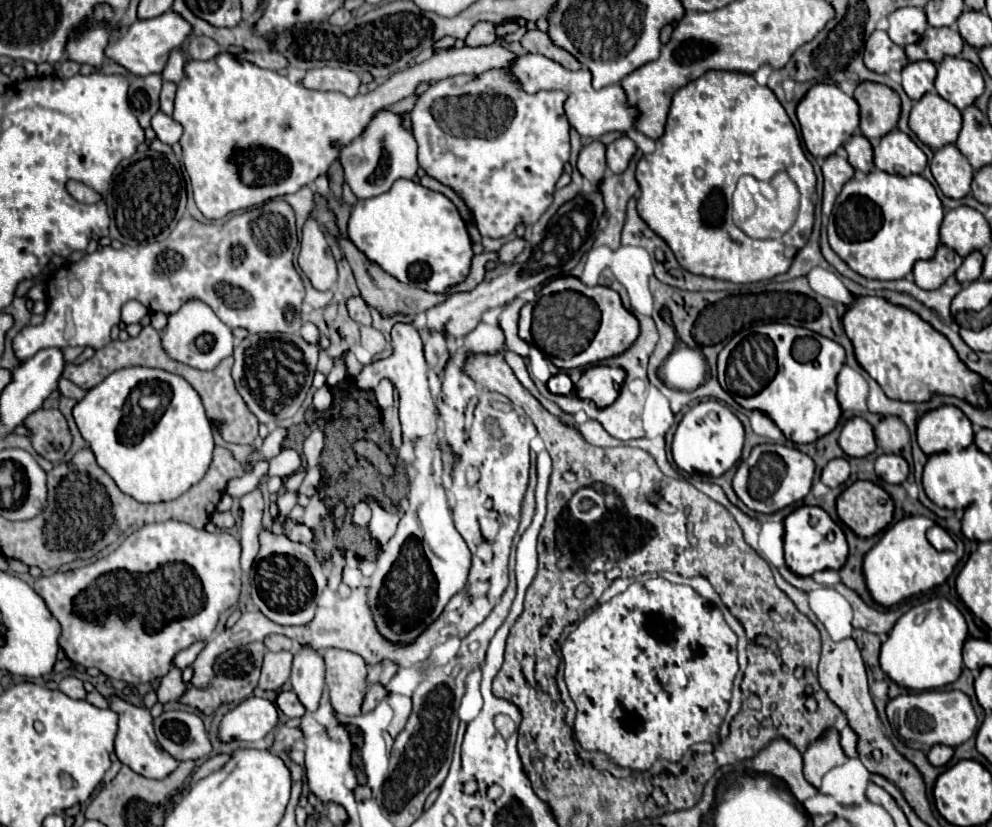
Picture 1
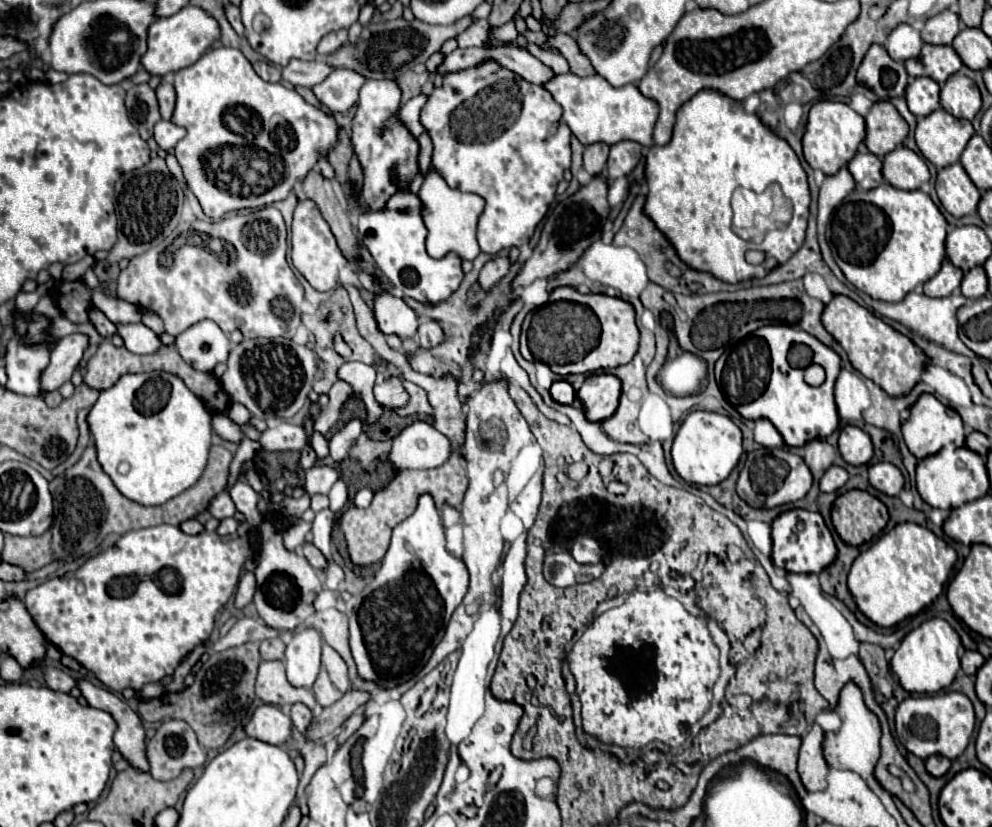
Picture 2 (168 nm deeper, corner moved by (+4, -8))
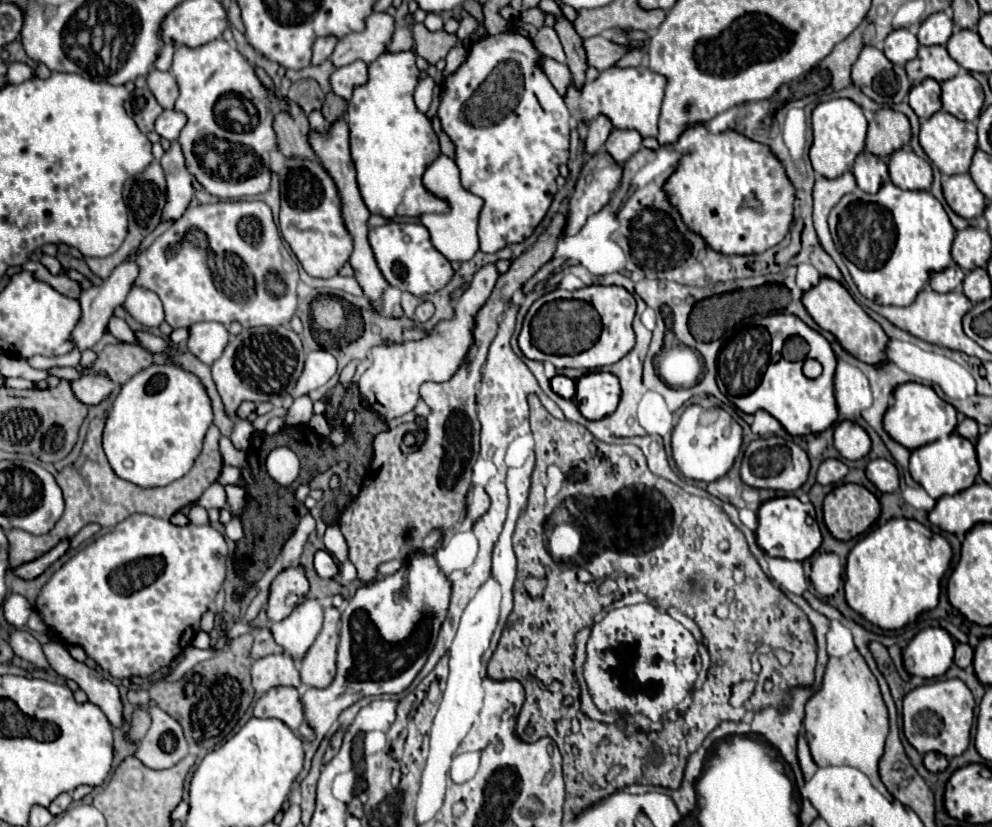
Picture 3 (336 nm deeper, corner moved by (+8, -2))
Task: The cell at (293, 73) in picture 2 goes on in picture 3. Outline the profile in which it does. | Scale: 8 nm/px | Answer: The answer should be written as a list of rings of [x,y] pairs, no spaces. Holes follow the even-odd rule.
[[[374,12],[366,18],[364,32],[352,32],[338,40],[336,50],[332,54],[332,62],[336,68],[352,64],[354,60],[364,60],[366,64],[374,62],[392,40],[392,32],[396,28],[394,16],[386,12]]]

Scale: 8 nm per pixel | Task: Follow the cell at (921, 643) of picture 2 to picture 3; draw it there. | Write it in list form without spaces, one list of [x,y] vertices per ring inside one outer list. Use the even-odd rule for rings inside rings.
[[[926,628],[904,648],[904,666],[922,678],[942,676],[954,660],[954,640],[944,628]]]

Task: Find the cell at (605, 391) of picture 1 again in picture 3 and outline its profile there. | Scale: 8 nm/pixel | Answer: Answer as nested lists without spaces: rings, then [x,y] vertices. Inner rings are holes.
[[[590,372],[576,382],[576,404],[588,420],[612,414],[620,402],[620,382],[610,372]]]

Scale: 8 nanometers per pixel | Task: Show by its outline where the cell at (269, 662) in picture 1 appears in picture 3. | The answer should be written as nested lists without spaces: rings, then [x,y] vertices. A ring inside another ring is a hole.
[[[284,652],[264,656],[250,666],[252,686],[256,692],[268,692],[274,686],[300,686],[300,674],[290,656]]]

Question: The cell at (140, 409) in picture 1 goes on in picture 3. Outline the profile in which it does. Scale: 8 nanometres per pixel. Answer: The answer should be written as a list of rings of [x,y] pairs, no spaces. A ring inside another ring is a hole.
[[[152,364],[120,388],[106,420],[104,452],[120,478],[142,488],[166,486],[192,468],[212,418],[212,400],[196,374]]]

